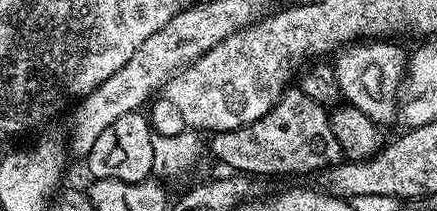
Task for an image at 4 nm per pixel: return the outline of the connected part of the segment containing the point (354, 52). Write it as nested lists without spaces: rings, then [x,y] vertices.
[[[363,40],[340,49],[333,58],[340,95],[378,124],[396,121],[397,91],[405,81],[409,65],[408,51],[393,43],[391,40]]]

